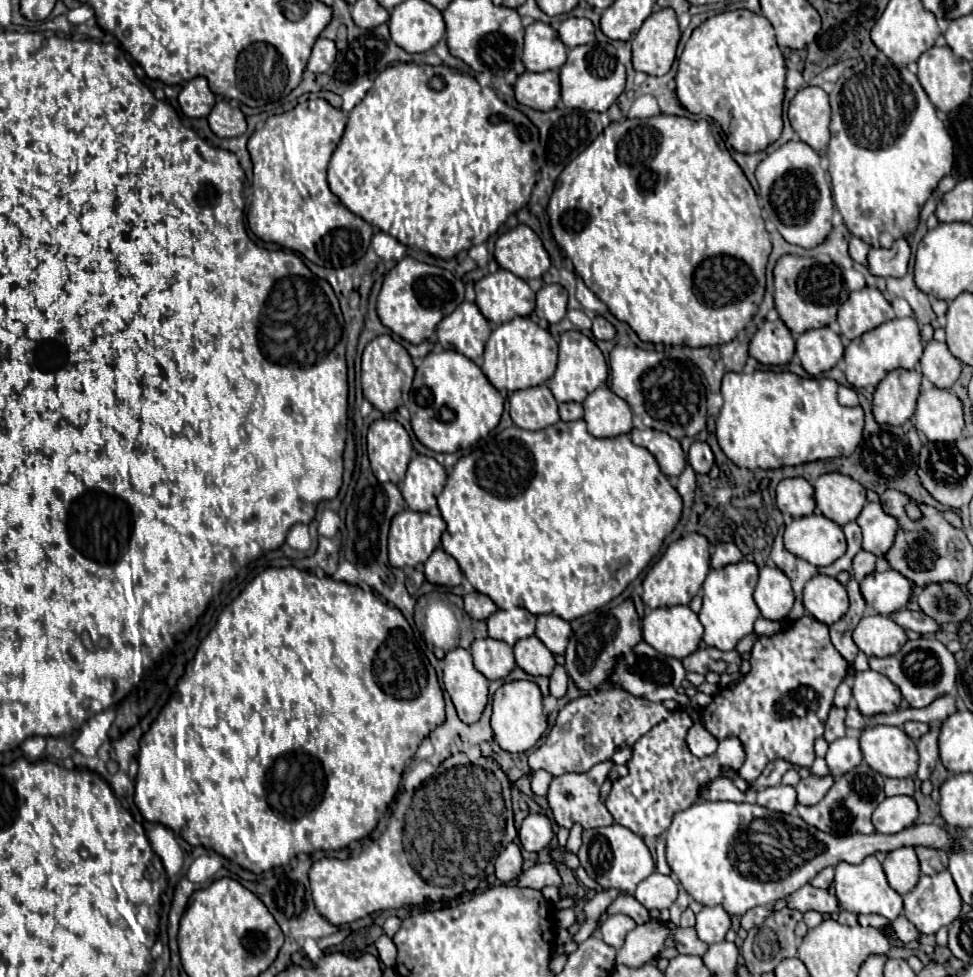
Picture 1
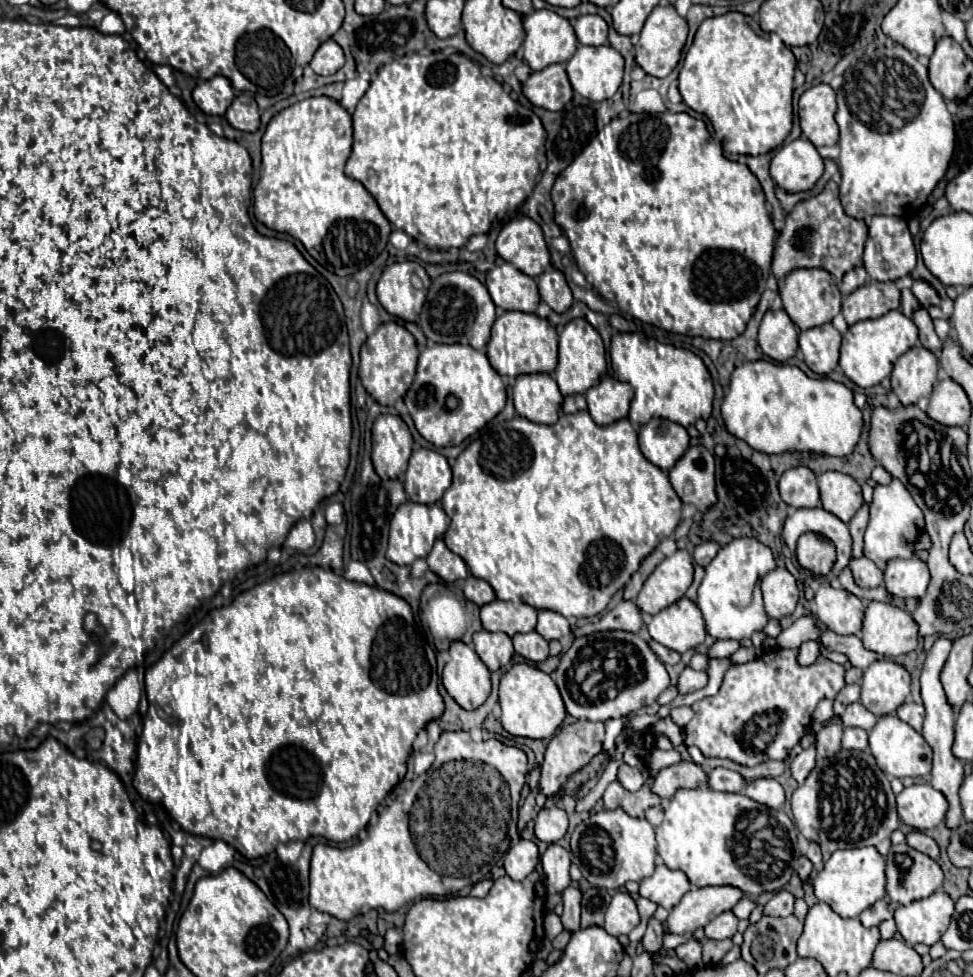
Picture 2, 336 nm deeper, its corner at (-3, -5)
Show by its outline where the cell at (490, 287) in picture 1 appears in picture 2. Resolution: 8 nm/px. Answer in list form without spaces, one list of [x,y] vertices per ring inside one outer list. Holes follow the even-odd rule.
[[[507,262],[495,264],[487,272],[485,282],[495,306],[503,310],[535,312],[539,306],[539,292],[535,278],[519,272]]]

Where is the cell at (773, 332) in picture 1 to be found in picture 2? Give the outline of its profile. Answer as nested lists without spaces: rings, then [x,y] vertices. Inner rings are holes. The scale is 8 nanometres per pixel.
[[[767,310],[759,326],[759,346],[775,362],[787,362],[797,352],[797,328],[785,310]]]

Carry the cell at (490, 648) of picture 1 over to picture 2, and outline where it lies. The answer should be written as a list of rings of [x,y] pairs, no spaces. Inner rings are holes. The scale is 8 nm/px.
[[[481,630],[473,636],[473,646],[479,658],[485,662],[485,666],[495,672],[503,666],[507,666],[515,654],[511,638],[503,632],[487,632]]]

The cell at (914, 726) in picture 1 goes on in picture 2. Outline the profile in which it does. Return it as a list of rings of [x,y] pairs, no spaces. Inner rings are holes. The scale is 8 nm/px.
[[[907,700],[897,708],[897,716],[907,722],[915,732],[921,732],[923,718],[925,718],[925,708],[921,704],[915,704],[913,700]]]

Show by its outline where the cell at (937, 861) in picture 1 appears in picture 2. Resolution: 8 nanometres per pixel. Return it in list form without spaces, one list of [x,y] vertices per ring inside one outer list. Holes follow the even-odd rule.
[[[915,830],[915,832],[907,834],[907,844],[909,844],[911,848],[915,848],[915,850],[927,854],[929,858],[939,860],[939,846],[937,846],[937,842],[935,842],[931,836],[927,836],[927,834]]]

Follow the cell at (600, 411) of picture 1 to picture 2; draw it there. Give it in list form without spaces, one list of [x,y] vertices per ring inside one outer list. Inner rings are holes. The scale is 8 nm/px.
[[[605,376],[597,386],[587,390],[585,398],[595,424],[607,426],[615,420],[627,418],[631,404],[631,386],[611,376]]]

